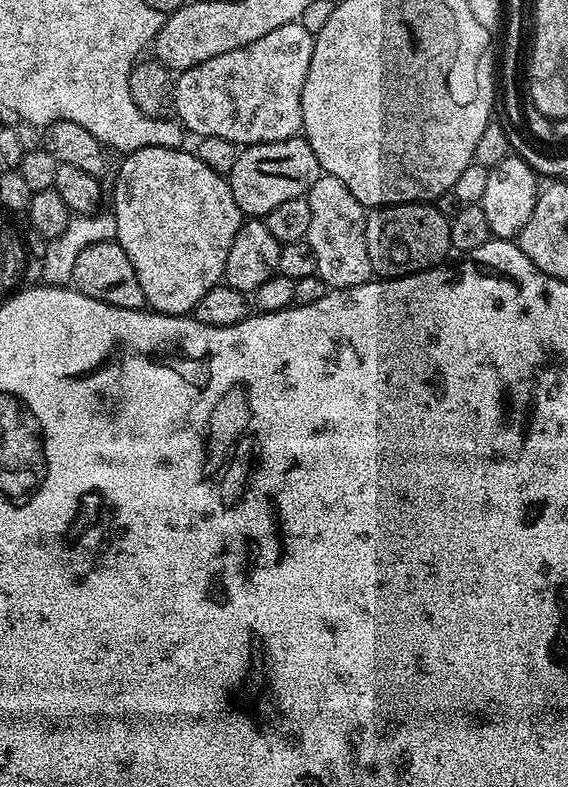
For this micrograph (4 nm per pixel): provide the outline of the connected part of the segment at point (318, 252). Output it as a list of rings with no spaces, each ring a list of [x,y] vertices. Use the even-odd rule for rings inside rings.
[[[322,174],[314,186],[310,186],[307,195],[310,202],[310,230],[307,234],[310,250],[314,250],[316,259],[316,275],[328,283],[329,289],[349,288],[350,286],[362,286],[366,281],[373,279],[374,273],[370,266],[370,254],[366,254],[366,209],[363,204],[346,190],[338,178]]]

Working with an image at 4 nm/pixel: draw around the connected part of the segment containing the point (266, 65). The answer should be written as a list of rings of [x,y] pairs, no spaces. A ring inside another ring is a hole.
[[[303,23],[287,24],[278,26],[278,30],[270,30],[270,34],[265,34],[258,38],[258,42],[250,42],[250,46],[238,46],[238,50],[226,50],[226,54],[218,54],[218,58],[210,58],[198,66],[188,68],[175,77],[174,83],[174,116],[179,123],[183,124],[189,133],[193,132],[193,137],[213,136],[214,138],[226,138],[234,142],[237,146],[247,146],[250,144],[265,144],[266,142],[278,142],[288,140],[291,136],[297,135],[303,129],[302,122],[302,86],[306,82],[306,74],[310,70],[310,58],[314,54],[314,32],[313,29],[303,28]]]

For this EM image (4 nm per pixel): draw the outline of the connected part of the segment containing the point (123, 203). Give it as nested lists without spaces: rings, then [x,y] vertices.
[[[146,146],[142,150],[134,150],[123,157],[120,169],[116,172],[116,185],[112,188],[112,204],[110,211],[116,216],[118,230],[116,231],[116,243],[126,250],[130,258],[130,266],[134,266],[134,274],[138,274],[138,283],[142,286],[144,303],[151,311],[161,312],[167,316],[186,316],[192,313],[194,306],[205,296],[215,284],[221,283],[226,270],[226,257],[230,255],[230,245],[234,243],[234,234],[238,234],[241,224],[246,217],[241,212],[238,202],[234,202],[234,194],[230,190],[227,179],[219,176],[202,158],[196,156],[195,151],[184,148],[167,148],[166,146]]]

